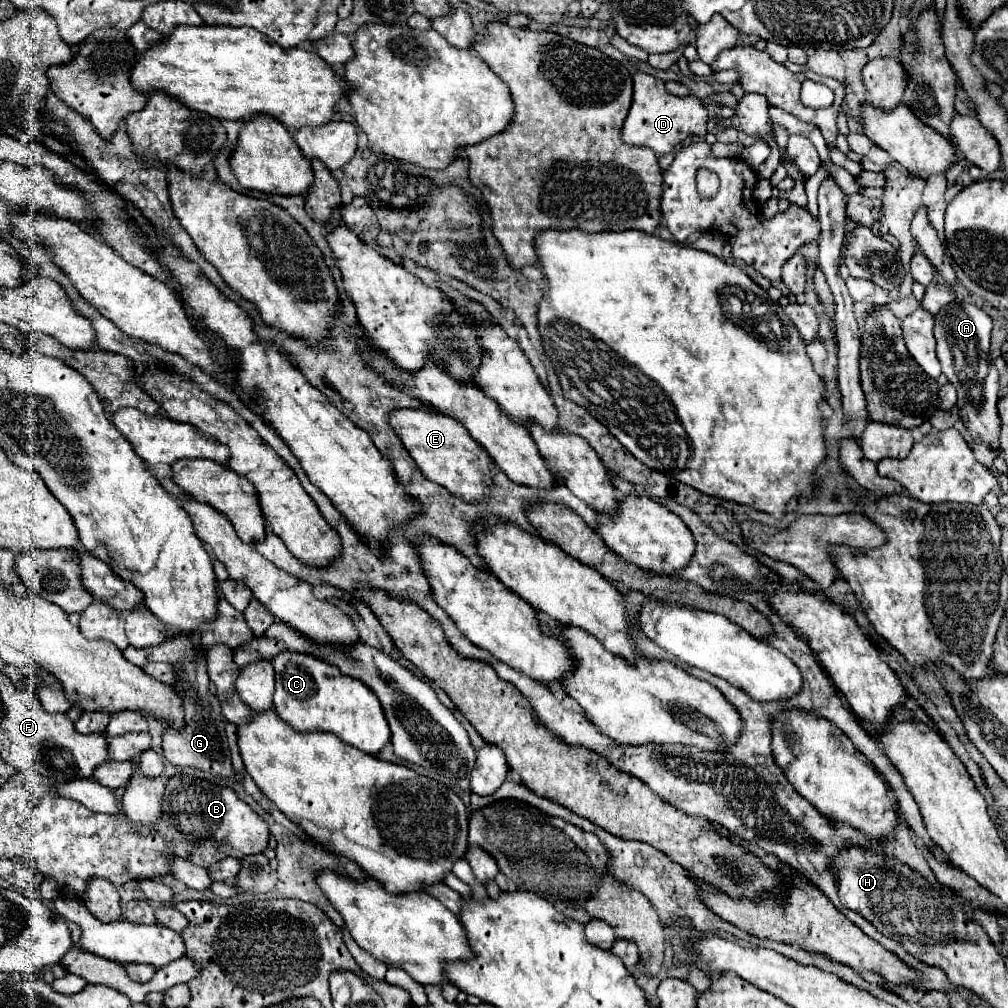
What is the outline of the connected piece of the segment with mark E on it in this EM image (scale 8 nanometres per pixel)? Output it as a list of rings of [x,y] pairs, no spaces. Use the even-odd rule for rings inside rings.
[[[397,410],[389,418],[391,428],[403,442],[409,456],[415,460],[419,470],[431,482],[451,490],[463,500],[481,500],[485,492],[493,488],[491,484],[491,456],[469,436],[469,432],[439,412],[429,410]]]

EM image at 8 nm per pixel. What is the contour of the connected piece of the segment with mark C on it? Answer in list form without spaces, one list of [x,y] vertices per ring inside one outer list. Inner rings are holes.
[[[287,648],[271,662],[275,668],[275,712],[295,730],[335,732],[343,742],[369,754],[379,754],[391,740],[379,698],[375,698],[375,694],[371,694],[357,678],[347,678],[345,674],[339,674],[335,666]]]

